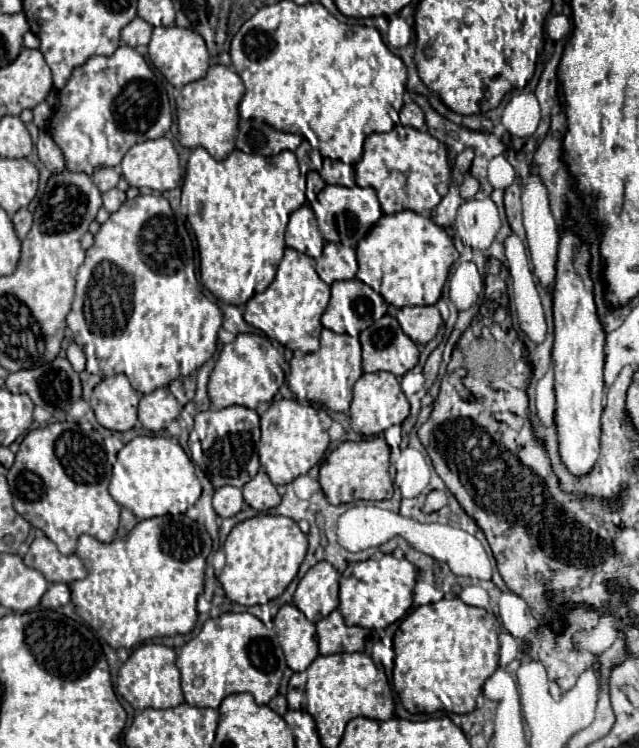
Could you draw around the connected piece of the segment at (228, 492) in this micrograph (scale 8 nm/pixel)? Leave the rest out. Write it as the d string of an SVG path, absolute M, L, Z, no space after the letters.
M225 486L225 488L217 488L215 496L213 496L213 508L219 516L229 518L235 516L243 506L243 492L241 488L235 486Z

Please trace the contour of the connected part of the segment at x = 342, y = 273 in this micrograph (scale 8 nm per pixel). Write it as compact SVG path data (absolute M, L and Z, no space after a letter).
M325 244L323 256L317 258L317 274L325 284L356 277L358 263L355 249L342 244Z

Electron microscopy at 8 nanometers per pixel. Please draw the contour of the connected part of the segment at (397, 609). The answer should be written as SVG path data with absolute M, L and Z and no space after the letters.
M391 554L369 558L365 562L349 564L341 574L341 594L339 612L349 626L361 628L387 628L389 624L401 620L413 602L413 586L417 582L417 572L413 564L405 558L397 560Z

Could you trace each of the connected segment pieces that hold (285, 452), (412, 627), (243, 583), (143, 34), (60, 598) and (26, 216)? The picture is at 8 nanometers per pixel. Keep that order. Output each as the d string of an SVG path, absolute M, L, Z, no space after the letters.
M279 398L273 400L271 406L261 414L260 429L261 437L257 443L257 454L263 470L269 474L273 484L289 484L291 480L295 480L301 474L307 474L315 464L319 464L319 460L325 456L325 450L329 446L329 426L331 426L331 418L323 408L311 406L311 404L301 404L297 400L287 400L287 398Z
M443 598L435 604L415 608L399 626L393 636L395 668L393 668L393 688L401 698L401 704L411 712L433 714L437 710L446 713L467 714L473 712L475 700L483 690L485 680L499 666L499 640L495 630L495 616L483 608L467 606L459 598Z
M255 516L237 524L225 542L225 568L219 582L231 602L243 606L267 604L281 596L291 580L297 576L299 566L307 552L307 538L299 526L285 516Z
M135 18L133 22L129 22L123 30L121 30L121 44L137 48L137 46L147 46L151 40L151 32L153 26L147 24L141 18Z
M51 584L45 596L41 598L41 604L45 608L59 608L59 606L65 606L69 600L71 600L71 592L67 584Z
M21 208L15 212L13 216L13 224L15 224L15 230L17 230L17 236L23 240L27 236L27 232L31 230L31 224L33 224L33 214L27 210L27 208Z

